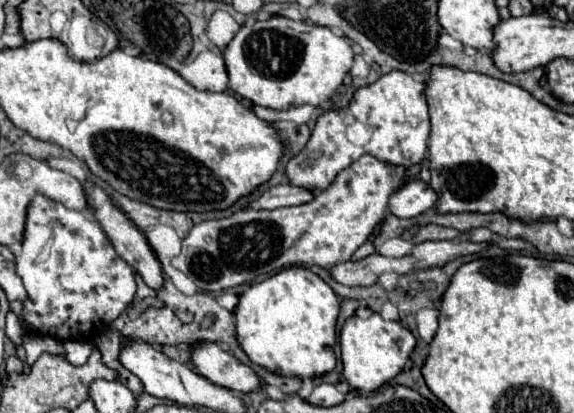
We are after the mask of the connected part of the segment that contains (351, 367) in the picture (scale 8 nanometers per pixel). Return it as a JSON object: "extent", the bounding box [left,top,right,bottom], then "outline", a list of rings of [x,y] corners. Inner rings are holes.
{"extent":[339,314,415,392],"outline":[[[373,314],[371,318],[349,318],[339,336],[345,382],[349,382],[351,388],[363,392],[379,390],[403,370],[415,348],[415,342],[415,336],[401,322],[383,320],[379,314]]]}

